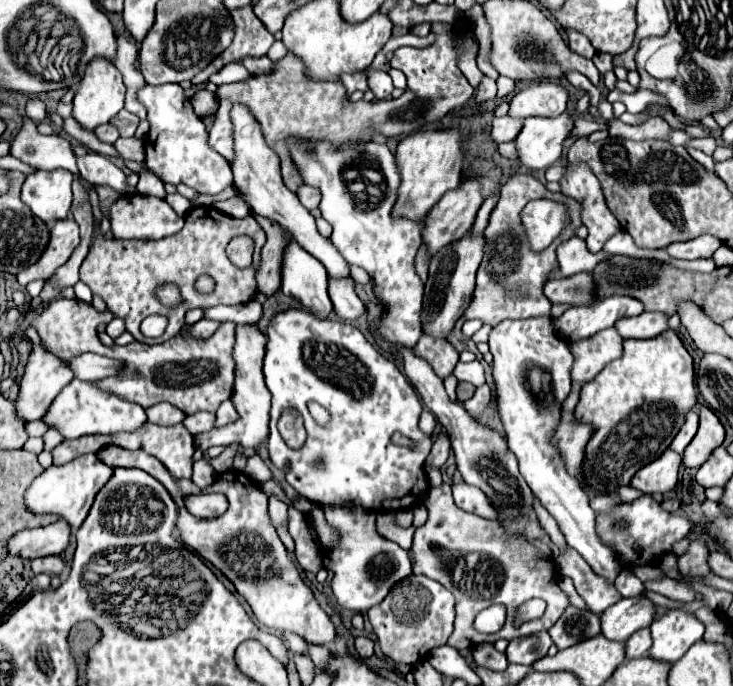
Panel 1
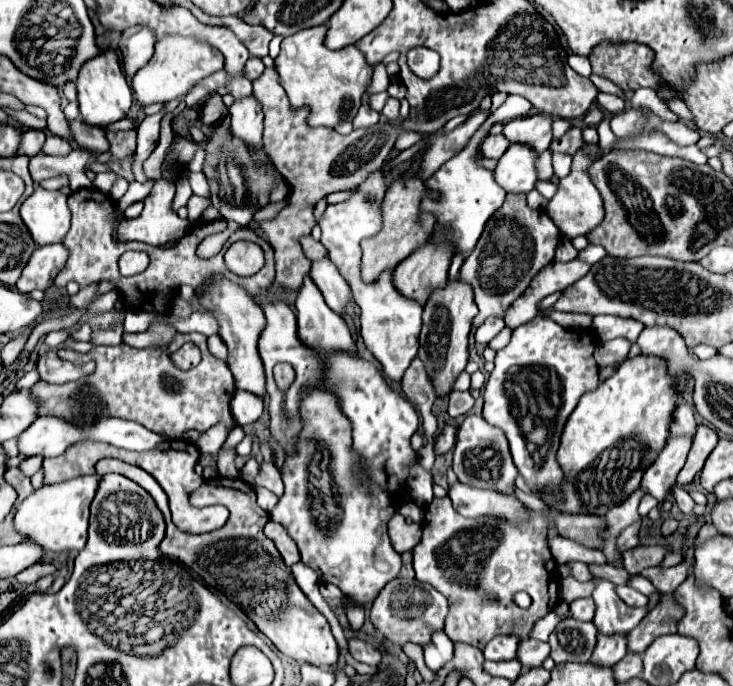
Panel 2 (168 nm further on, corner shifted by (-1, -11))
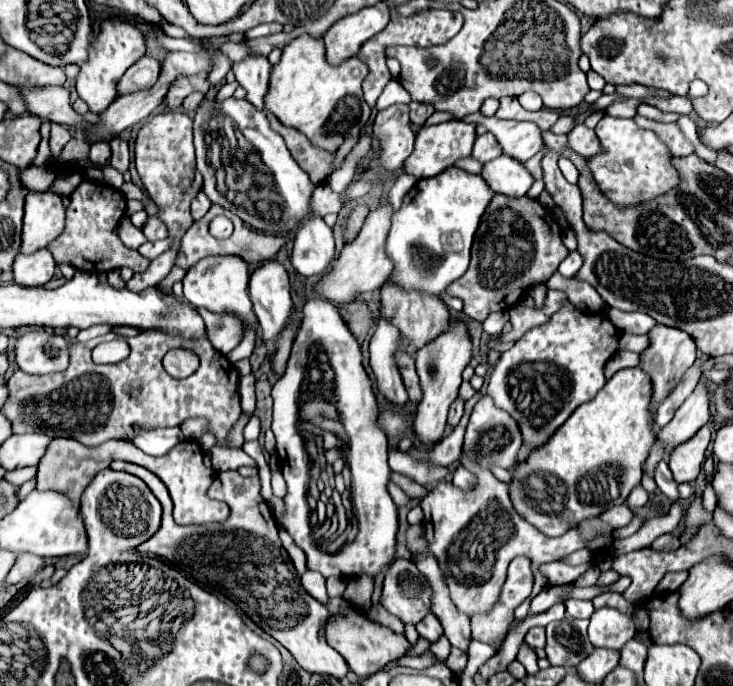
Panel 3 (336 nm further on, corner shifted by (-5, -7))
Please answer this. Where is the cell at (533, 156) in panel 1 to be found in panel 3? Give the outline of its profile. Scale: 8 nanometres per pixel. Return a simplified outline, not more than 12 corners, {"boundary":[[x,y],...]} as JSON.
{"boundary":[[509,155],[485,163],[495,193],[523,197],[533,185],[527,167]]}

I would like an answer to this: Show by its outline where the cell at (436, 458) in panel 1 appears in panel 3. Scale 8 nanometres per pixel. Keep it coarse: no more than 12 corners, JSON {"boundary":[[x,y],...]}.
{"boundary":[[455,399],[449,417],[447,425],[455,427],[463,415],[463,401]]}

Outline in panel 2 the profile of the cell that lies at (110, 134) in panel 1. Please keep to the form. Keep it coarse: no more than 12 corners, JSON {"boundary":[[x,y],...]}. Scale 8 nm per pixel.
{"boundary":[[71,119],[71,139],[83,149],[105,153],[109,143],[101,127]]}

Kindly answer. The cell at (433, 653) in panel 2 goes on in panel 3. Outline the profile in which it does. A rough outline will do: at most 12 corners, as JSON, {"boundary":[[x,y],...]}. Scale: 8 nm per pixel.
{"boundary":[[429,613],[419,625],[417,631],[429,643],[439,641],[443,627],[439,619]]}

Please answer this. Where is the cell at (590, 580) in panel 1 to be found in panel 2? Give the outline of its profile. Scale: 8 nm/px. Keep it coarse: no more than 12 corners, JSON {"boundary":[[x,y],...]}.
{"boundary":[[575,599],[569,605],[573,619],[591,621],[593,599]]}

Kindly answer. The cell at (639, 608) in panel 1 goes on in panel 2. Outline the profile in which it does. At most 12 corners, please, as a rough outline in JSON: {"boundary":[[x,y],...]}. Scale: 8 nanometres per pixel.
{"boundary":[[599,635],[591,663],[613,667],[627,653],[625,635]]}

